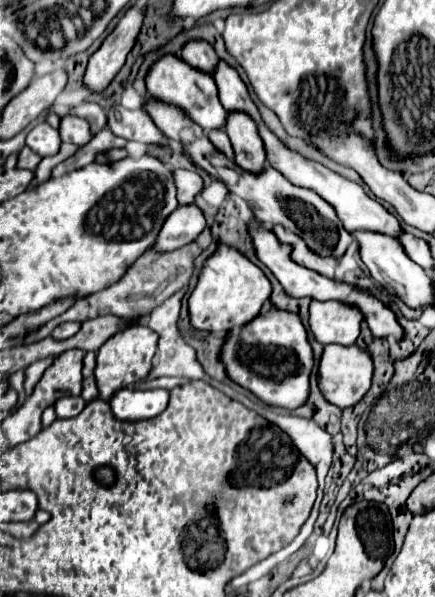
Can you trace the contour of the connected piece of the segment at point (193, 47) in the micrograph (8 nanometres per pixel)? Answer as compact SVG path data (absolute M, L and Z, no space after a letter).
M195 40L195 42L189 42L183 52L181 52L181 58L195 70L199 72L205 72L205 74L215 74L215 68L219 64L219 56L215 54L213 46L203 42L203 40Z

